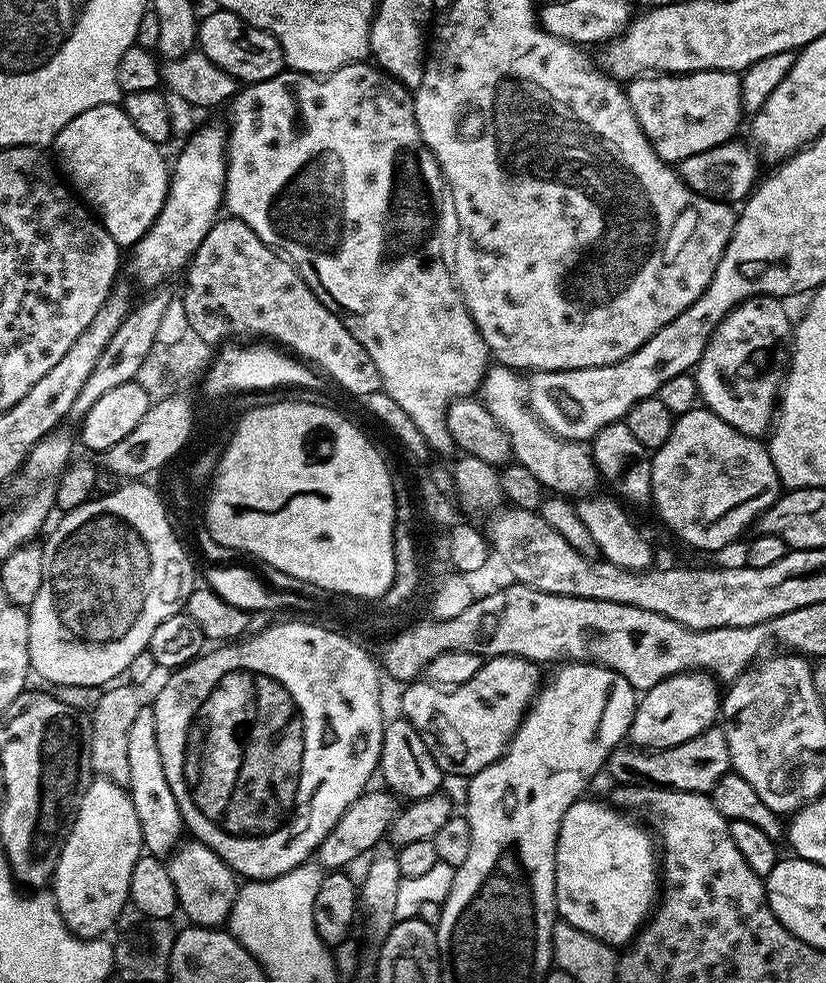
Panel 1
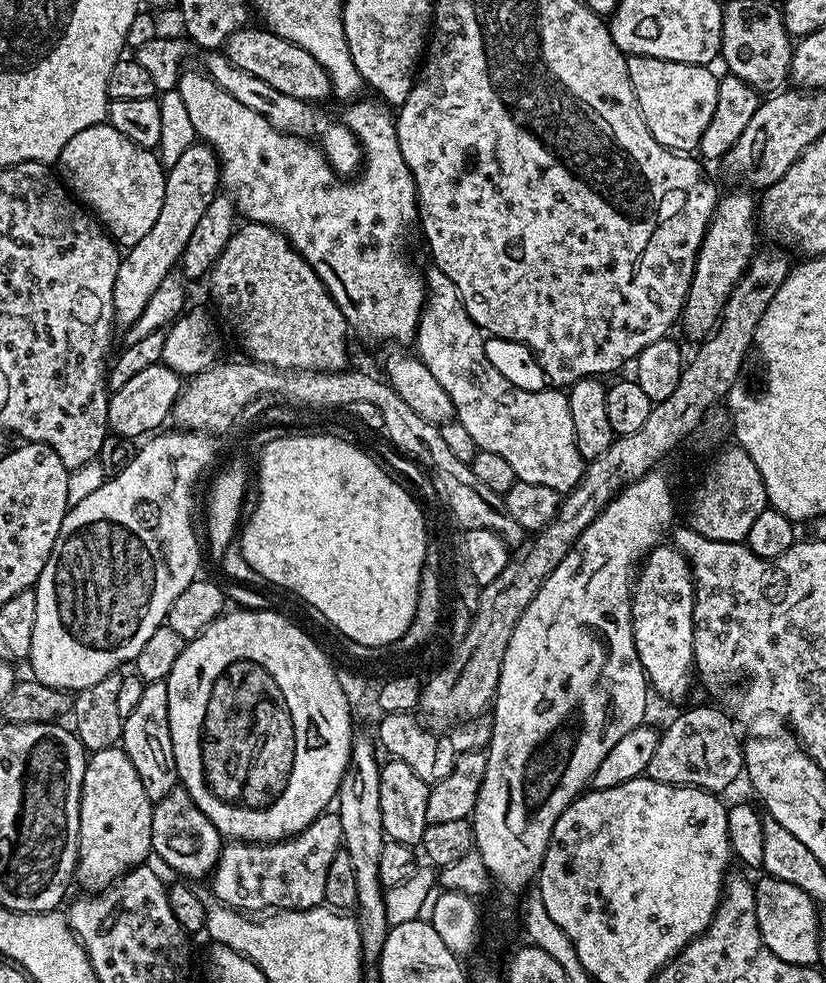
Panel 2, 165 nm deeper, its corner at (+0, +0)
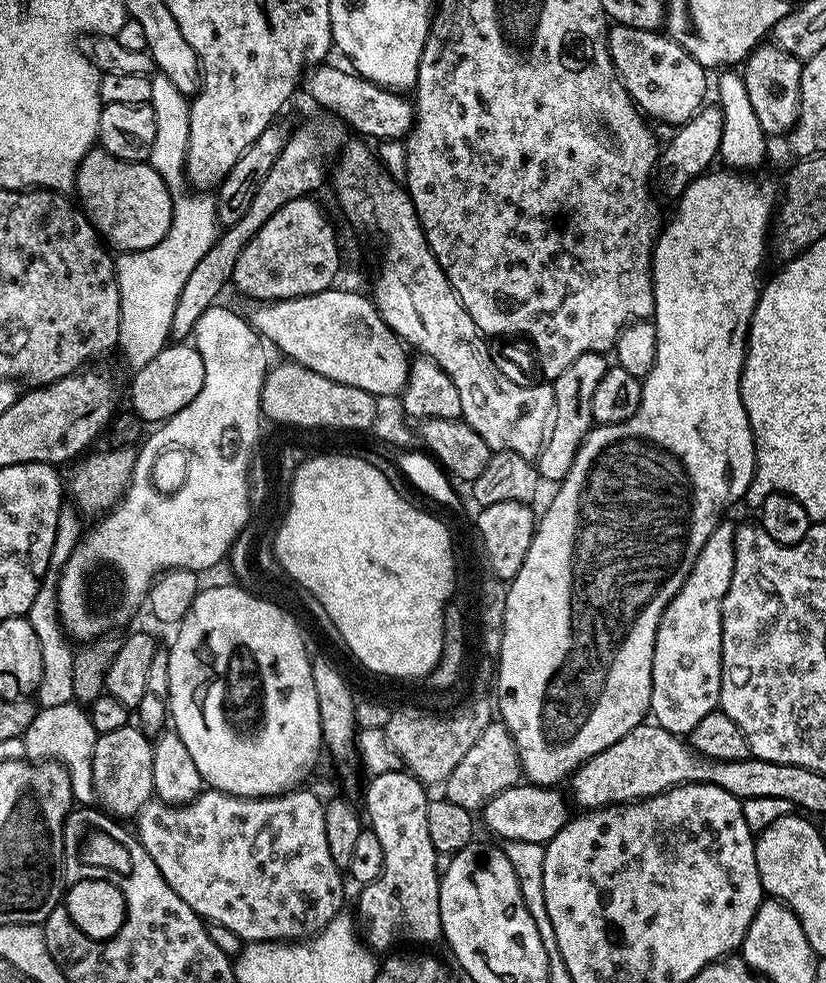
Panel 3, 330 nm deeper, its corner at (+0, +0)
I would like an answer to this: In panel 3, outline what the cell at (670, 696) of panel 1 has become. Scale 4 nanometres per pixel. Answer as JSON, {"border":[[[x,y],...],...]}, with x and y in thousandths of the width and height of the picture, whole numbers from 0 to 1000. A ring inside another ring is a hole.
{"border":[[[638,796],[608,804],[608,808],[598,808],[598,812],[593,812],[593,816],[586,818],[586,838],[598,849],[605,850],[607,856],[651,857],[662,861],[671,848],[676,848],[676,844],[680,844],[680,840],[685,840],[690,833],[689,811],[684,807],[683,811],[678,804],[673,800],[655,800]]]}

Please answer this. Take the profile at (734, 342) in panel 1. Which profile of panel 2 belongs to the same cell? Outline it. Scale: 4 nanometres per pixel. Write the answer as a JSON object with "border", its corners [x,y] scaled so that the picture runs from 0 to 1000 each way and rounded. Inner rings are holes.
{"border":[[[909,194],[906,195],[881,195],[878,199],[875,196],[868,202],[867,215],[862,217],[862,225],[857,227],[850,242],[850,250],[843,259],[838,290],[828,304],[826,318],[828,338],[841,348],[851,347],[868,333],[877,308],[918,255],[918,203],[914,198],[909,199]]]}

